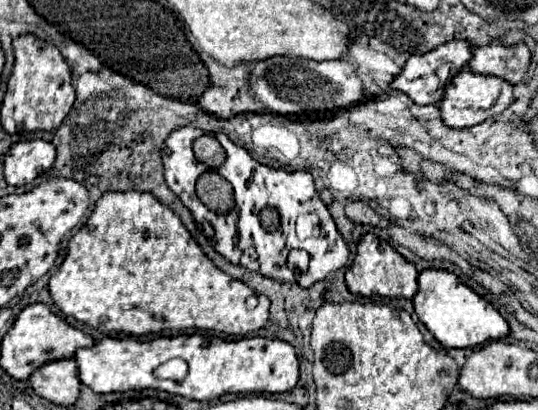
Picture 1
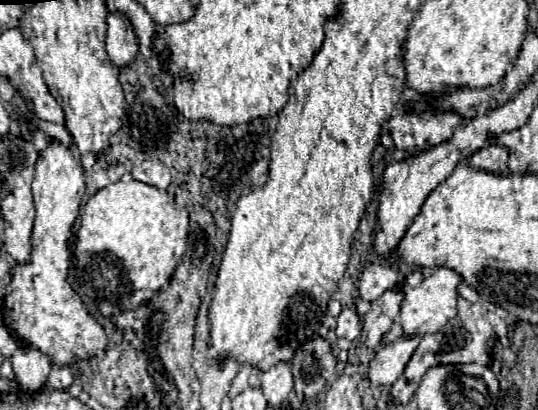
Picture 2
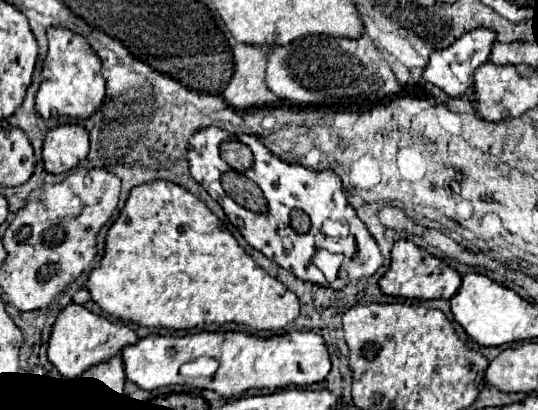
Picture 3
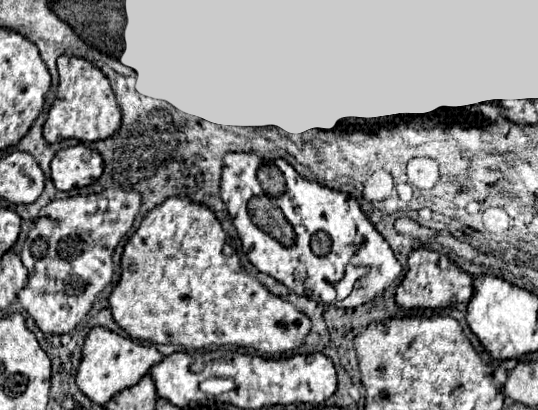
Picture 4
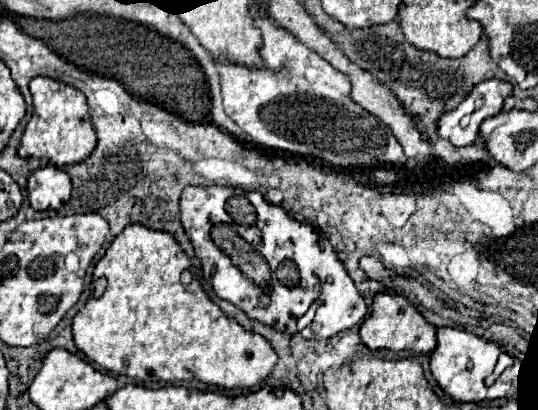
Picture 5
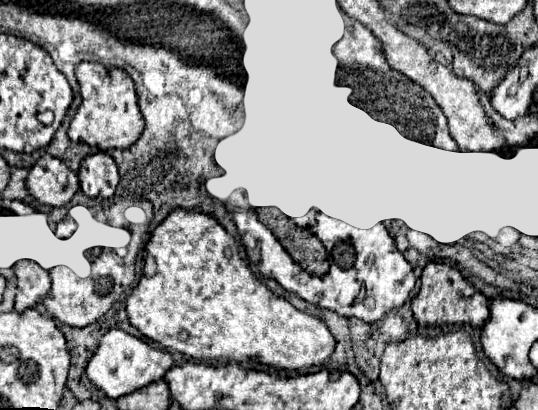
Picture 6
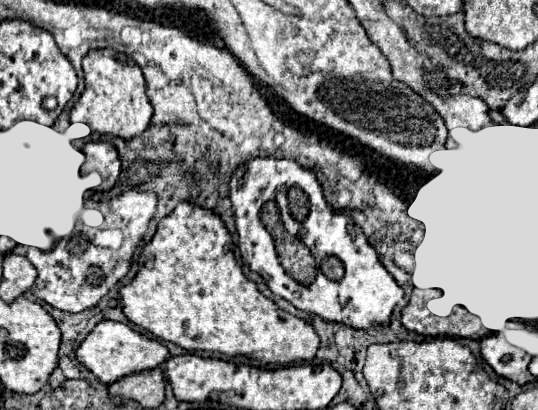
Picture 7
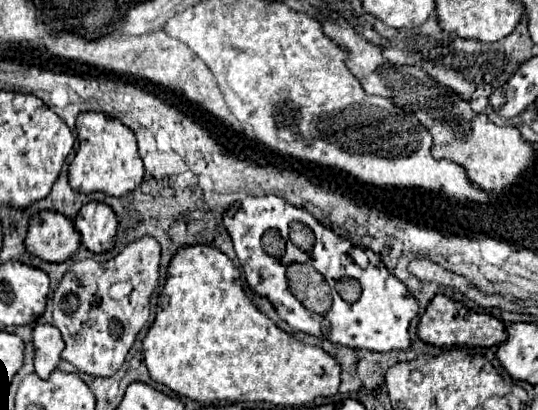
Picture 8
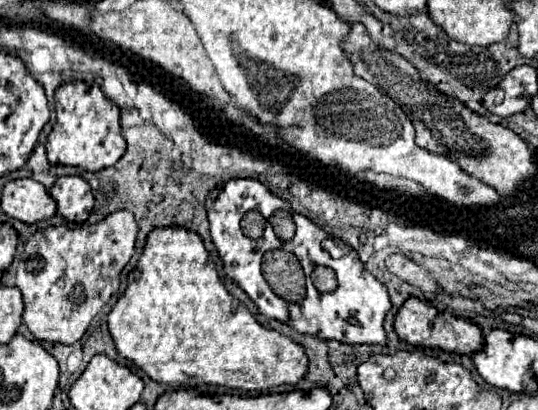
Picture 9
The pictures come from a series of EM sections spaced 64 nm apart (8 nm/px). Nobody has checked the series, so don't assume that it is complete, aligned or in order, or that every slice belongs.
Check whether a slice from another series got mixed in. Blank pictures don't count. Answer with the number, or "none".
2

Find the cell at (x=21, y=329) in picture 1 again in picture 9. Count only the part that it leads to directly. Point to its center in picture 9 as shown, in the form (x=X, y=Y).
(x=106, y=392)

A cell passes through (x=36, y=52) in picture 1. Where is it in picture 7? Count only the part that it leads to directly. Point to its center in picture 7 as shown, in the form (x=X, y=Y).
(x=115, y=103)

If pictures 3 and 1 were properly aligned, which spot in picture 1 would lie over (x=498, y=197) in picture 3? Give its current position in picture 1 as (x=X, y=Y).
(x=462, y=194)

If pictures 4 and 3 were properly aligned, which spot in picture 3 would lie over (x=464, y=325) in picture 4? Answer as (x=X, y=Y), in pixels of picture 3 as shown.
(x=449, y=320)

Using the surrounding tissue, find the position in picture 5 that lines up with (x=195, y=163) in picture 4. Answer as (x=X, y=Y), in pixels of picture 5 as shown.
(x=156, y=187)

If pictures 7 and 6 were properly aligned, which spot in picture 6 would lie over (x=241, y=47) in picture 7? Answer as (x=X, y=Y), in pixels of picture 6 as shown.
(x=236, y=55)

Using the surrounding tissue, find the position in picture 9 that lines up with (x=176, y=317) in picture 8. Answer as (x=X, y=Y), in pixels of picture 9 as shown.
(x=144, y=289)

